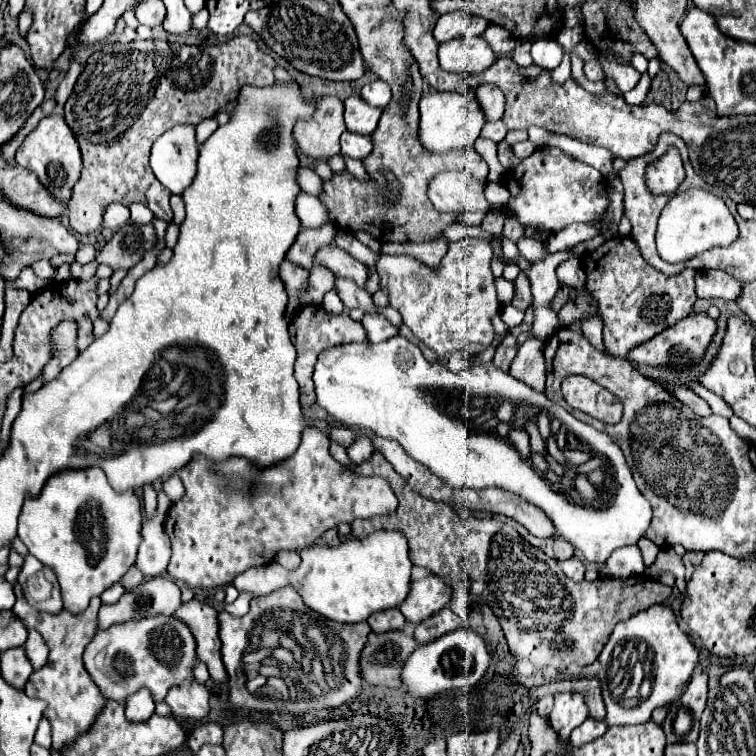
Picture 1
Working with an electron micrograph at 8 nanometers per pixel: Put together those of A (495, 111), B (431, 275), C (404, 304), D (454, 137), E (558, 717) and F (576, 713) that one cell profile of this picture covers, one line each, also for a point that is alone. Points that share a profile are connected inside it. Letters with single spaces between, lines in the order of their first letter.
A
B C
D
E F

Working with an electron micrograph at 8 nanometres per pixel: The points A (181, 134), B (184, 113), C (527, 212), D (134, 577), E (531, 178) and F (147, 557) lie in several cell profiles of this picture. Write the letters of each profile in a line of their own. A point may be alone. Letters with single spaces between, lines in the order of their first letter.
A
B
C E
D
F

